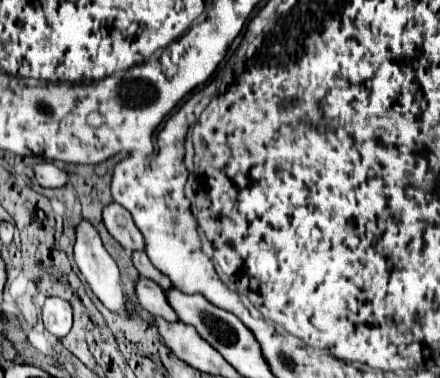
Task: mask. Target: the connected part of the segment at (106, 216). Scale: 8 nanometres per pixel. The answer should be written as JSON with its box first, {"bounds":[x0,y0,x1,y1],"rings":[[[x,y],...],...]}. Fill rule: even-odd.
{"bounds":[103,202,143,250],"rings":[[[111,202],[103,208],[103,224],[117,238],[125,250],[143,250],[143,236],[133,224],[133,218],[117,202]]]}

